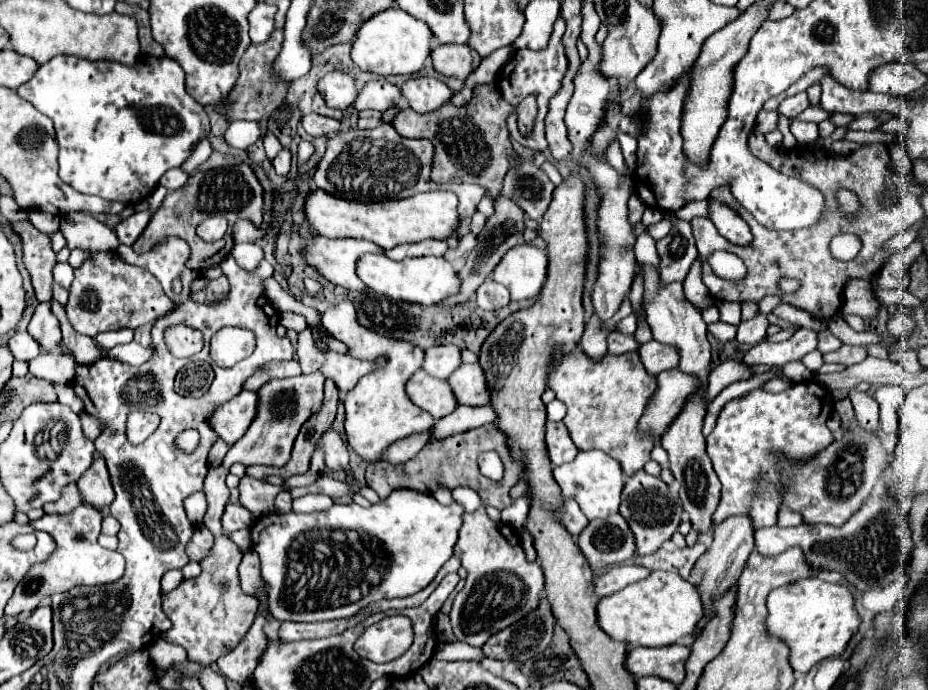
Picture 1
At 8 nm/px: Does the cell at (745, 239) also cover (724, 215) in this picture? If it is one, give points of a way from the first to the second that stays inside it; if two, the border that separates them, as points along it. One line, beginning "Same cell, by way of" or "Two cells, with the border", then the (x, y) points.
Same cell, by way of (745, 237)

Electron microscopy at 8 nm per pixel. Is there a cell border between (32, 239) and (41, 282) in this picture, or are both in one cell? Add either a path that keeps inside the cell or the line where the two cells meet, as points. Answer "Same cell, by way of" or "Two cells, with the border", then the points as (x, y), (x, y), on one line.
Same cell, by way of (28, 259)

